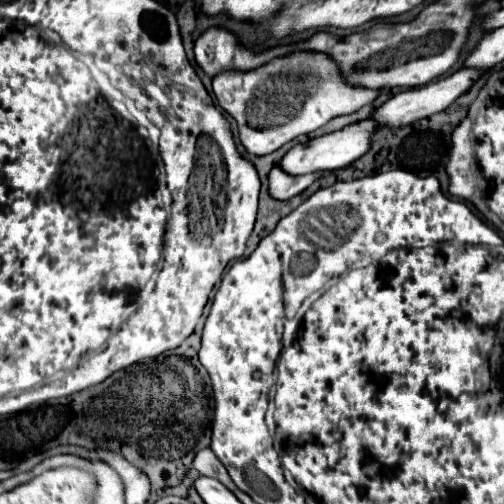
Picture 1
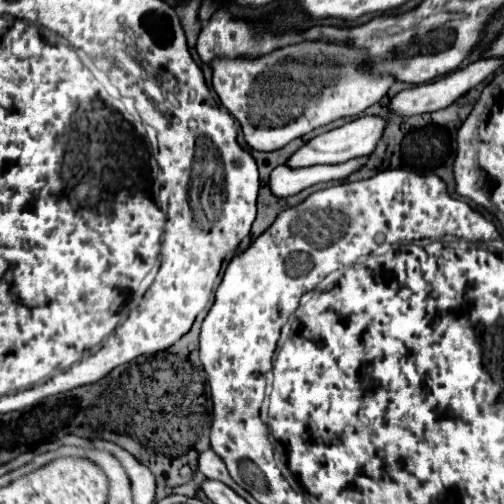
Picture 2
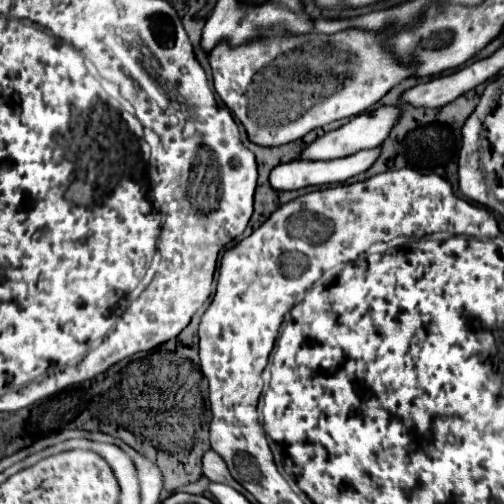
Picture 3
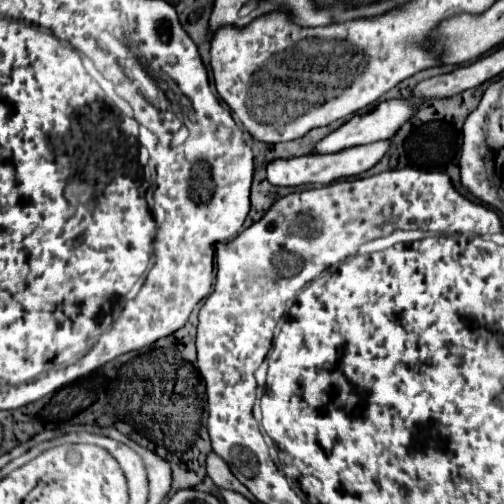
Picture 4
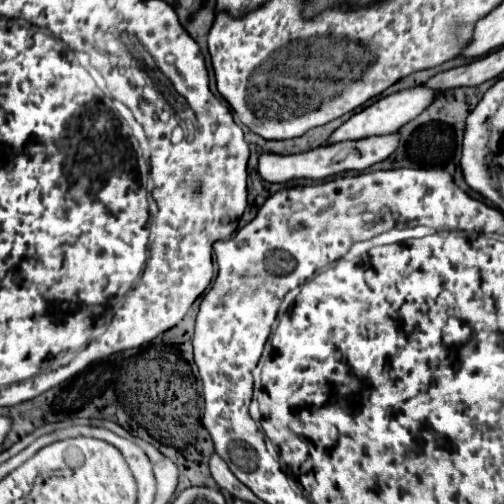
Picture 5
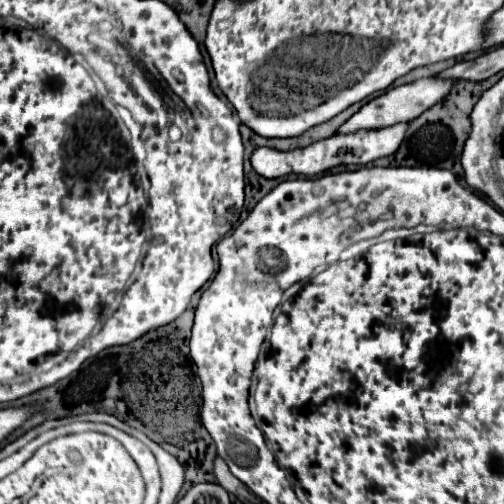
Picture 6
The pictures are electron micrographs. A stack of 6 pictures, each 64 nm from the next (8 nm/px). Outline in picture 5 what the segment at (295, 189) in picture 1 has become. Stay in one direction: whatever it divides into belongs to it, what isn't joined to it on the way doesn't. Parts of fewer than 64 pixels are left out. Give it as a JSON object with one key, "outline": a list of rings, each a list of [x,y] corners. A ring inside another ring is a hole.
{"outline":[[[390,134],[390,136],[372,136],[372,138],[356,140],[356,142],[340,142],[334,146],[318,146],[314,150],[308,150],[302,154],[292,154],[292,156],[262,154],[258,170],[266,182],[278,182],[278,184],[286,184],[286,182],[298,180],[298,178],[326,180],[330,176],[344,174],[344,172],[364,172],[372,164],[388,158],[396,150],[396,146],[398,146],[398,134]]]}

